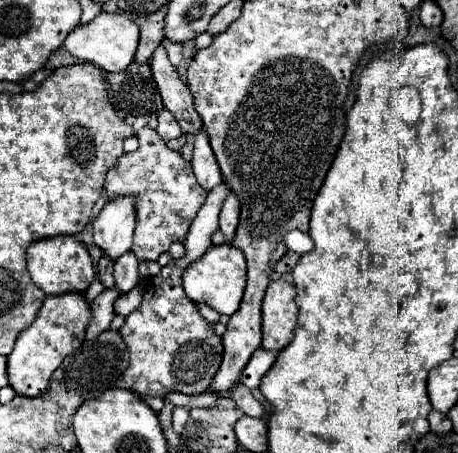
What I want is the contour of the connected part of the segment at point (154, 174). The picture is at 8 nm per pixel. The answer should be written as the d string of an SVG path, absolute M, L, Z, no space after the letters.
M142 127L136 133L140 147L132 153L124 153L106 175L106 193L110 199L118 195L136 193L136 231L134 231L134 245L132 251L140 261L156 261L174 241L184 243L192 219L196 217L198 209L204 205L208 191L198 185L190 161L182 159L178 151L172 151L160 135L150 129Z

